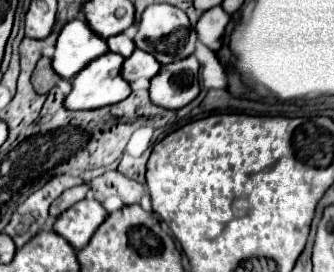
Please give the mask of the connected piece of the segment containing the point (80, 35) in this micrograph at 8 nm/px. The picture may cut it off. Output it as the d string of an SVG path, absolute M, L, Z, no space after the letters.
M72 19L60 31L56 41L56 53L52 57L54 71L64 77L72 79L80 69L84 69L96 57L108 53L108 45L100 35L90 33L90 25L82 19Z

